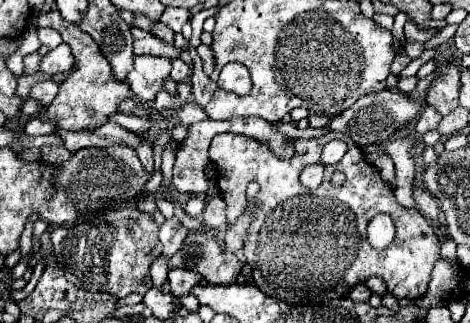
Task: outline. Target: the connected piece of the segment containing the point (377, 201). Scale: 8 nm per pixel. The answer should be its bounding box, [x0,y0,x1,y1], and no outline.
[210,133,440,305]

